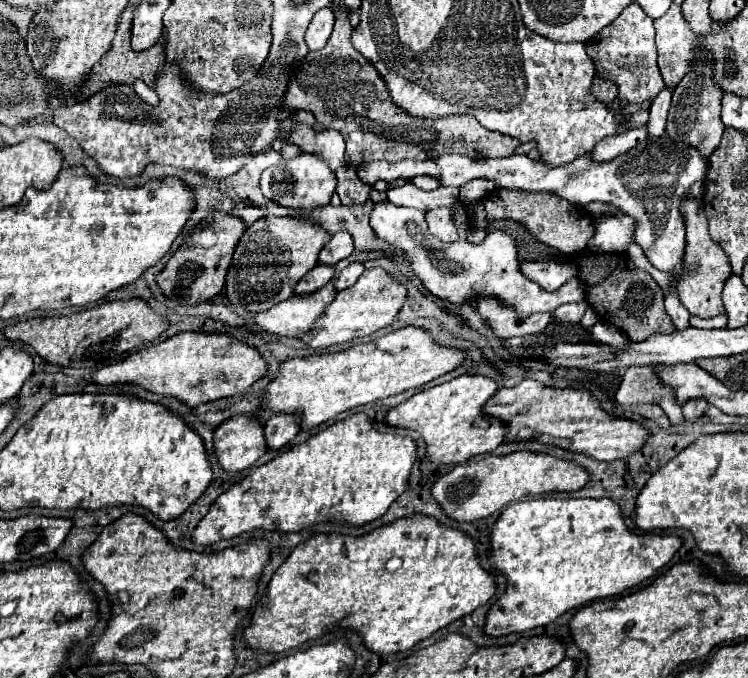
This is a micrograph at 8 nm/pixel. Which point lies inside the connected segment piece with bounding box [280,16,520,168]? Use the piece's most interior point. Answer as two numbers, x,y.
337,85

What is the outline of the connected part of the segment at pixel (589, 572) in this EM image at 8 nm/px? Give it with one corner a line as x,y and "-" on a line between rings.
546,498
514,502
504,508
500,518
490,528
488,560
506,576
506,592
490,606
486,614
486,636
500,638
514,632
526,632
536,626
546,626
572,608
580,608
594,600
614,598
648,580
656,570
670,562
682,546
678,536
636,536
624,524
618,504
610,498

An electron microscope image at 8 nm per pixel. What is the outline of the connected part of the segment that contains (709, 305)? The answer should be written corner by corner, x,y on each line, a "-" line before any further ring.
690,198
688,204
680,204
680,212
684,212
686,220
686,266
680,276
678,296
690,314
696,314
700,318
714,318
718,314
724,314
724,304
720,304
720,288
724,288
724,278
728,278
728,272
732,270
728,258
724,256
724,250
716,242
712,242
708,234
708,222
704,210
700,210
700,202

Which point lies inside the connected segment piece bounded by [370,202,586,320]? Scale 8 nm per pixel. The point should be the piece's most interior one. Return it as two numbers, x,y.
460,272

